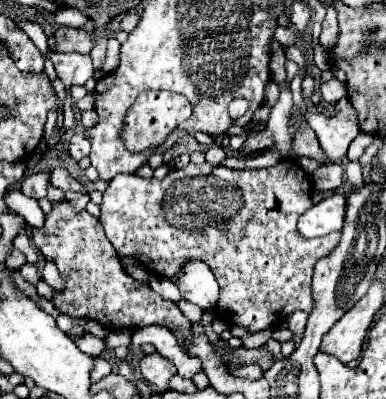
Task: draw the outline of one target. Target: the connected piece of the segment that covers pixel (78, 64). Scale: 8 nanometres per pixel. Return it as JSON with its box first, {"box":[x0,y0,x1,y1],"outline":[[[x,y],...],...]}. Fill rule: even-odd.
{"box":[49,53,93,85],"outline":[[[51,53],[49,55],[57,77],[67,85],[85,85],[87,79],[93,77],[93,63],[89,55],[81,53]]]}

